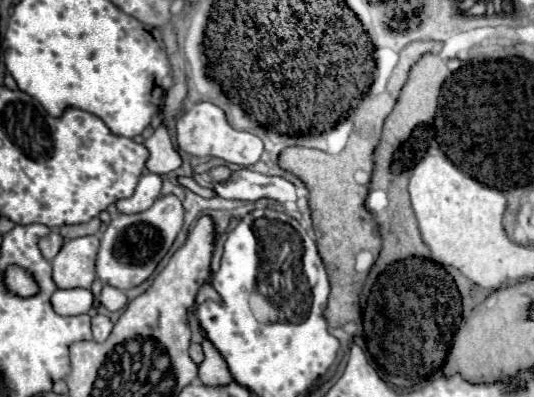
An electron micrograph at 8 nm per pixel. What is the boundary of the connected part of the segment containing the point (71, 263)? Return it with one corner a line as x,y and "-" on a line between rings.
83,236
65,242
51,262
57,288
91,288
95,280
97,248
97,236

